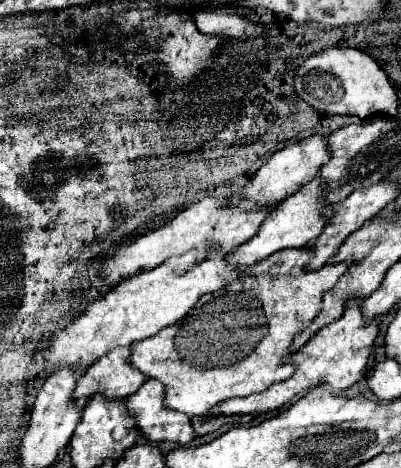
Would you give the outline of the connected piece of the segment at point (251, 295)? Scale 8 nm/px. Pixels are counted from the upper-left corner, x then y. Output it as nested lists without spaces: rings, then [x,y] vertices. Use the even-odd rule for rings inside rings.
[[[313,247],[305,249],[281,249],[255,265],[253,271],[243,273],[243,277],[217,293],[203,295],[195,309],[185,315],[185,321],[179,321],[173,327],[161,329],[157,335],[133,343],[131,363],[135,369],[145,373],[151,379],[159,379],[165,385],[165,405],[181,411],[189,417],[205,415],[209,409],[215,409],[227,399],[245,397],[257,391],[265,391],[277,381],[285,381],[293,375],[295,365],[287,365],[283,359],[291,355],[291,343],[297,333],[307,329],[321,311],[323,295],[335,287],[339,277],[347,271],[349,261],[329,263],[317,271],[305,269],[313,259]]]

